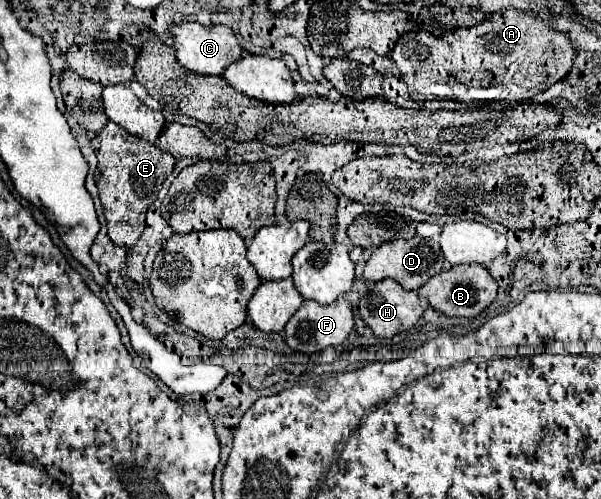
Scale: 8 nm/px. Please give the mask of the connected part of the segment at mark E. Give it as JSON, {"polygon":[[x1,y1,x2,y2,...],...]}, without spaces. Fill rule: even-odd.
{"polygon":[[109,121,97,137,91,141,91,147,97,155,95,183,99,189,99,199,105,209,109,237,119,247,133,247,145,227,145,213,149,205,157,199,157,193,163,181,171,175,175,159,169,153,163,153,153,143,131,137,123,127]]}

